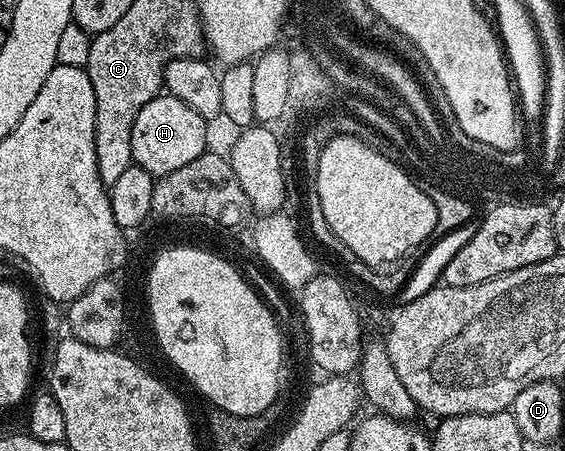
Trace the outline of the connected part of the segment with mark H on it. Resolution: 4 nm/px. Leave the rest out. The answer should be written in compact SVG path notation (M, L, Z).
M169 95L154 97L136 115L136 123L132 123L132 155L134 164L144 167L144 171L153 173L155 178L165 173L180 171L192 159L207 152L206 129L208 123L188 103L180 103L180 99Z

